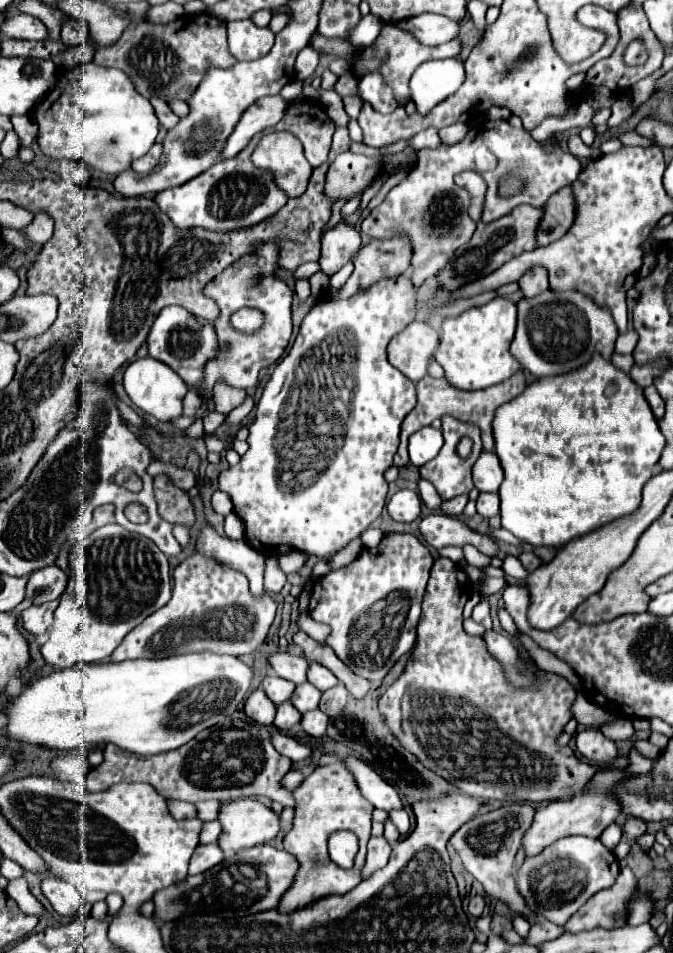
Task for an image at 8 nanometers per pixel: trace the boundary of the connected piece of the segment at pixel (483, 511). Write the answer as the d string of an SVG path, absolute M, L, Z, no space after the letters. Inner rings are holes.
M480 493L478 495L478 515L490 519L500 513L500 499L498 493Z

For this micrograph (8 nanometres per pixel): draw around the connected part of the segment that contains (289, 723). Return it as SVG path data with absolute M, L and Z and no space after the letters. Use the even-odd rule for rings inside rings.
M284 701L276 707L276 717L274 717L274 727L280 729L280 731L290 731L294 725L300 723L300 713L298 709L290 703L290 701Z

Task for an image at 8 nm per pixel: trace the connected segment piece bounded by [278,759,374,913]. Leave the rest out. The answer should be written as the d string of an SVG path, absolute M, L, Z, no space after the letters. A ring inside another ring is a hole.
M338 759L332 765L316 767L314 773L310 777L306 777L304 783L294 791L294 797L298 801L296 817L294 817L294 827L284 837L284 849L300 861L300 869L298 869L292 889L286 891L286 897L282 897L282 903L278 907L282 913L294 911L298 907L304 907L304 905L308 905L320 897L332 895L332 893L338 893L338 895L348 893L362 881L360 869L362 869L362 861L366 857L366 843L370 839L370 819L372 819L372 811L374 811L374 805L370 805L370 801L366 801L362 797L354 775L350 773L350 769L346 767L346 763L342 759ZM340 829L346 829L346 831L352 831L358 835L360 849L358 849L352 869L338 867L330 859L328 851L324 851L324 843L328 841L330 833L340 831Z

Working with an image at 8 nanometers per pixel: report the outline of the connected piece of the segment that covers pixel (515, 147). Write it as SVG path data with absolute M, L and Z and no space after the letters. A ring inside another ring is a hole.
M484 121L470 127L466 137L456 145L440 143L440 147L436 149L418 151L418 161L410 175L402 183L398 183L386 195L384 203L372 209L372 213L362 221L362 231L368 233L372 239L386 239L392 237L396 231L404 231L410 237L410 243L414 247L412 279L416 287L420 287L422 281L432 279L434 273L438 273L438 269L442 269L442 265L446 265L446 261L452 257L454 249L470 241L472 233L476 231L476 221L468 217L470 195L454 183L454 175L466 169L480 173L488 183L488 197L484 203L482 221L490 223L510 213L510 209L520 203L540 207L560 187L574 183L582 171L582 165L568 151L556 151L552 155L546 155L540 143L534 141L524 127L516 129L508 121ZM520 161L526 167L518 165ZM508 173L524 177L526 185L516 195L500 197L498 181Z

